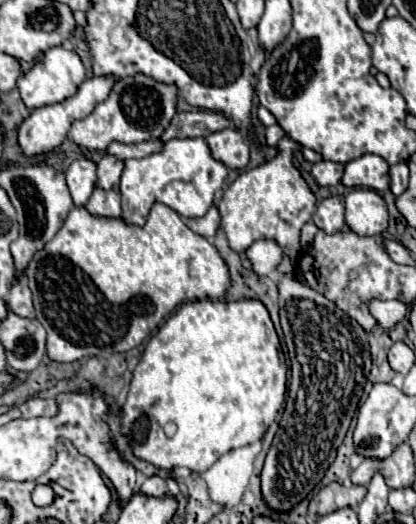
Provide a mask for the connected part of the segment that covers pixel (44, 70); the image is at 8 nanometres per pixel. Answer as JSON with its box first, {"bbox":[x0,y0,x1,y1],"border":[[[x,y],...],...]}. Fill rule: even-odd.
{"bbox":[18,46,86,108],"border":[[[56,46],[56,48],[50,48],[48,52],[44,52],[30,70],[22,72],[22,76],[18,80],[18,88],[20,88],[22,100],[28,108],[40,108],[40,106],[56,104],[56,102],[70,98],[76,92],[76,88],[84,82],[84,78],[86,78],[86,70],[84,70],[80,56],[74,50]]]}

